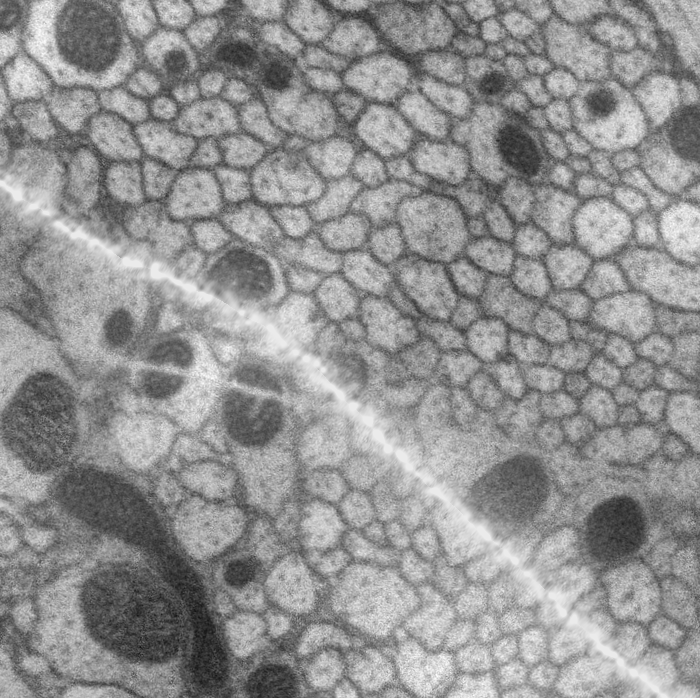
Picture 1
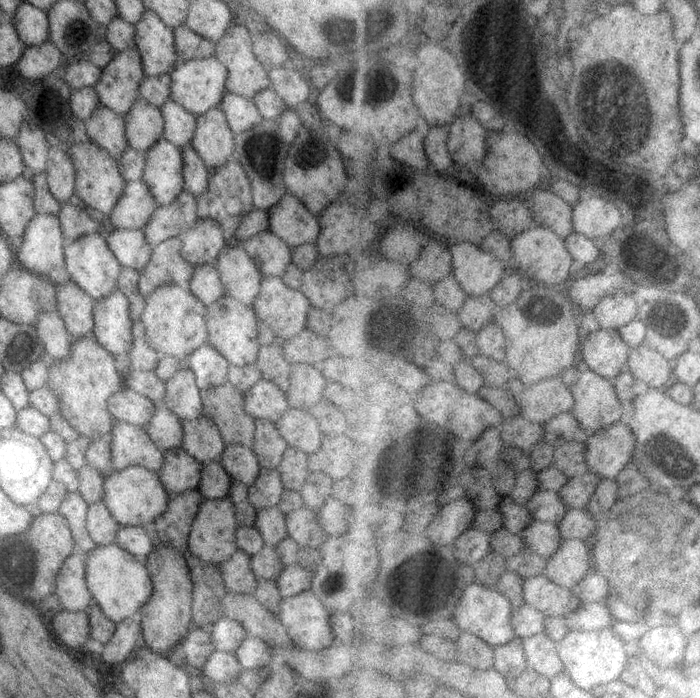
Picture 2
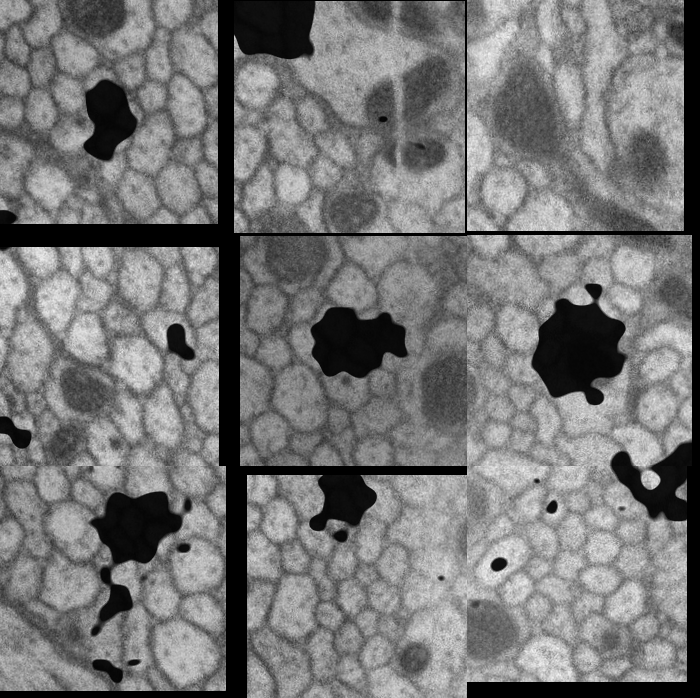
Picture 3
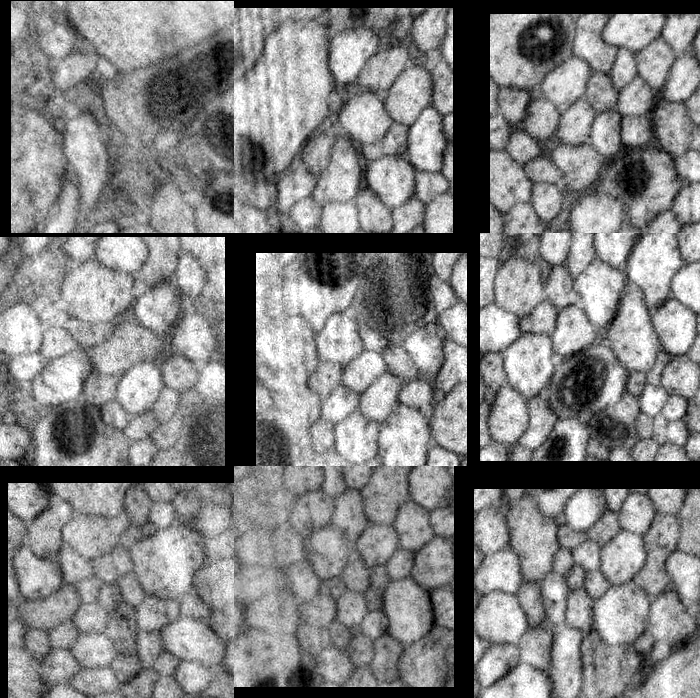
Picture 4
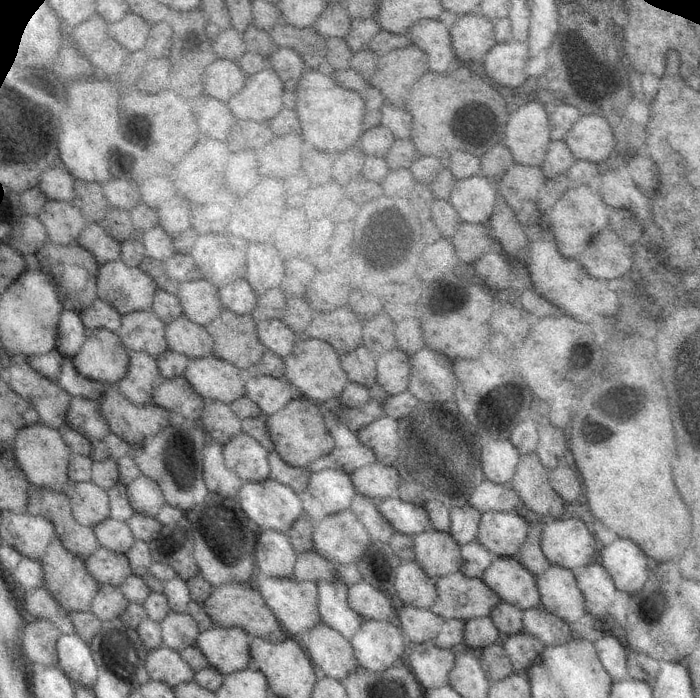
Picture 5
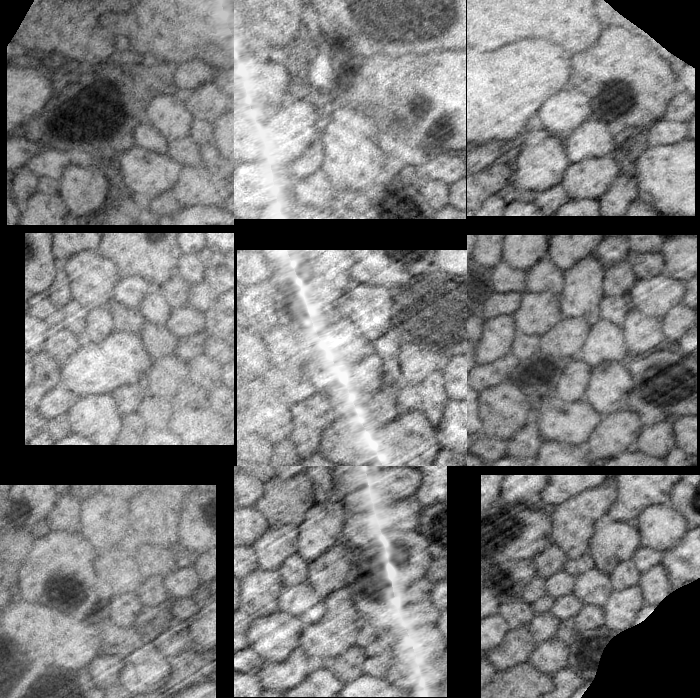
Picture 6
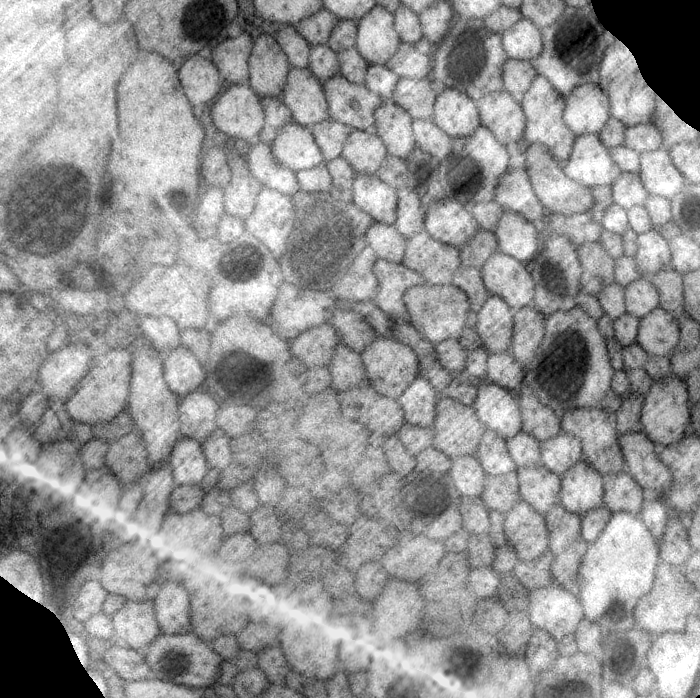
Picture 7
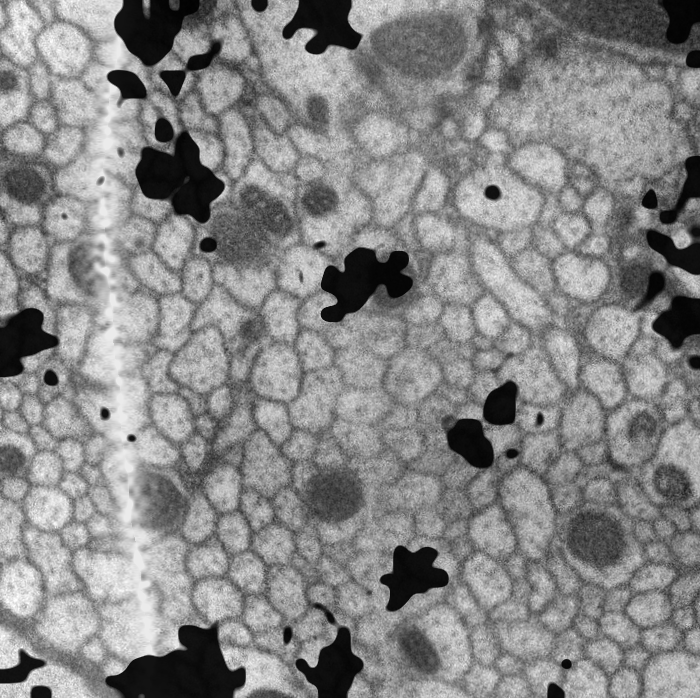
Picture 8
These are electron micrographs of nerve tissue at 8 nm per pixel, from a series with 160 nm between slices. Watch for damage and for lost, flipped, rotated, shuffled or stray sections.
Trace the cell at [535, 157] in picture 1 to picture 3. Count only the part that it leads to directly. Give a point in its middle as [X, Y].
[145, 478]

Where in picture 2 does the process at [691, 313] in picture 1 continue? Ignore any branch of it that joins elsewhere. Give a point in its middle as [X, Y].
[208, 585]

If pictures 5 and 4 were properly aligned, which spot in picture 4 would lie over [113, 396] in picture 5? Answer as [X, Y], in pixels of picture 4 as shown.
[517, 592]

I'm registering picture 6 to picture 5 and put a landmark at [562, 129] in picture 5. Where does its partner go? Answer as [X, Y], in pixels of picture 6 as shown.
[154, 145]

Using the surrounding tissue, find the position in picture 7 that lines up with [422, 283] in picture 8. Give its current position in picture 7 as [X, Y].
[214, 396]

